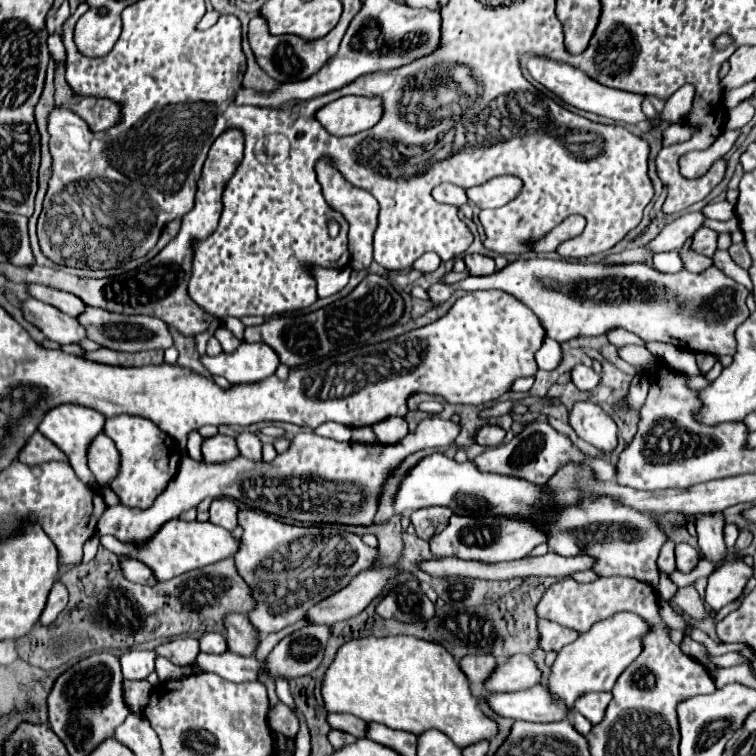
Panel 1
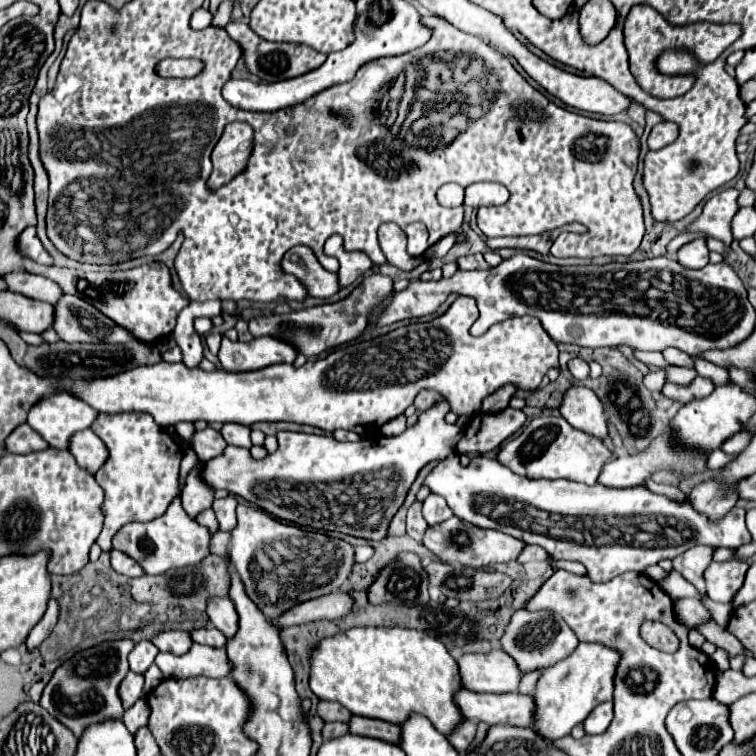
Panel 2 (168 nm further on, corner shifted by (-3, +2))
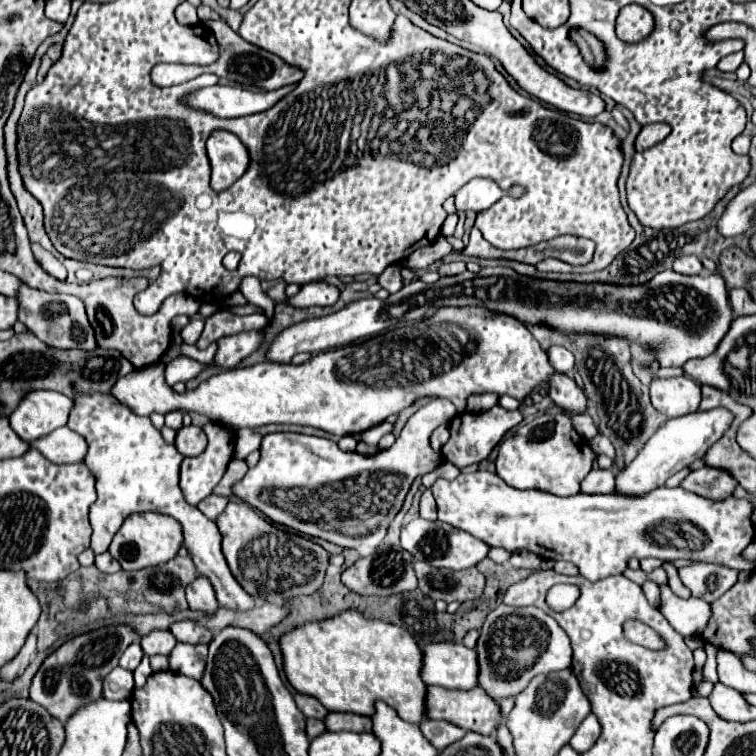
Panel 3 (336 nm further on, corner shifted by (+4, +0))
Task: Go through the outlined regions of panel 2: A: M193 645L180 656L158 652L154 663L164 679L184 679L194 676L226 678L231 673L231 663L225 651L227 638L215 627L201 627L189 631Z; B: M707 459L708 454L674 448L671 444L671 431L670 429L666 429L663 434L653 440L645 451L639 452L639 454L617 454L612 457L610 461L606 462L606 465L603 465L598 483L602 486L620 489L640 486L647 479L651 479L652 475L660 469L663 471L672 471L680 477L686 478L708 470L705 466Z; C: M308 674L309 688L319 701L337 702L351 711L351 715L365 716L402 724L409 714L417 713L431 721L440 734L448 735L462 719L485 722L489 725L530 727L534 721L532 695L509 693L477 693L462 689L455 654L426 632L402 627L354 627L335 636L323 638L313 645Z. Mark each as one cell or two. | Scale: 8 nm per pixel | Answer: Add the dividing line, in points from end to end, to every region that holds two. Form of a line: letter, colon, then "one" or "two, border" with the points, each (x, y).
A: two, border (194, 643), (209, 645), (223, 647)
B: one
C: two, border (461, 689), (453, 695), (453, 700), (462, 718)

